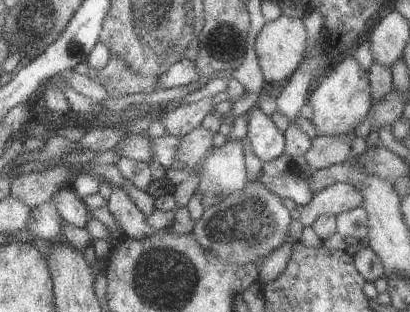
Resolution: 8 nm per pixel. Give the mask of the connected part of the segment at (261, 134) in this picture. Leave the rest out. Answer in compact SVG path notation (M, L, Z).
M258 106L248 111L246 139L252 153L262 162L269 162L285 152L283 133L274 126L270 116L264 115Z

